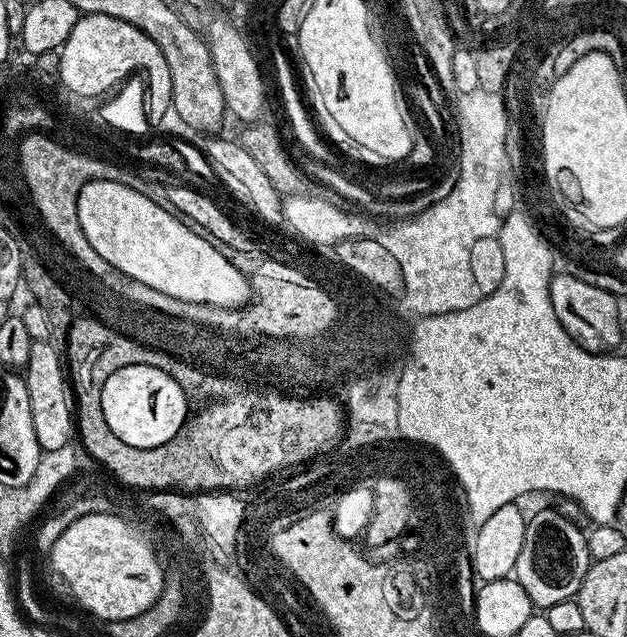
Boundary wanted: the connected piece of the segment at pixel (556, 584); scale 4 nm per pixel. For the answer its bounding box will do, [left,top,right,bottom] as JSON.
[513,510,592,611]

